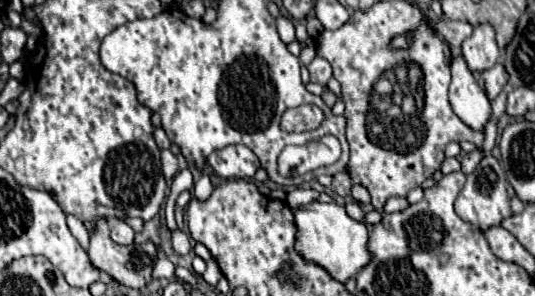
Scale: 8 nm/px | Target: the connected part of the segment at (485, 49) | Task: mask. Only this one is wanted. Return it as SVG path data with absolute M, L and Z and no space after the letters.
M480 24L474 28L472 36L462 44L462 56L472 72L482 72L498 62L500 50L494 40L494 28L490 24Z

